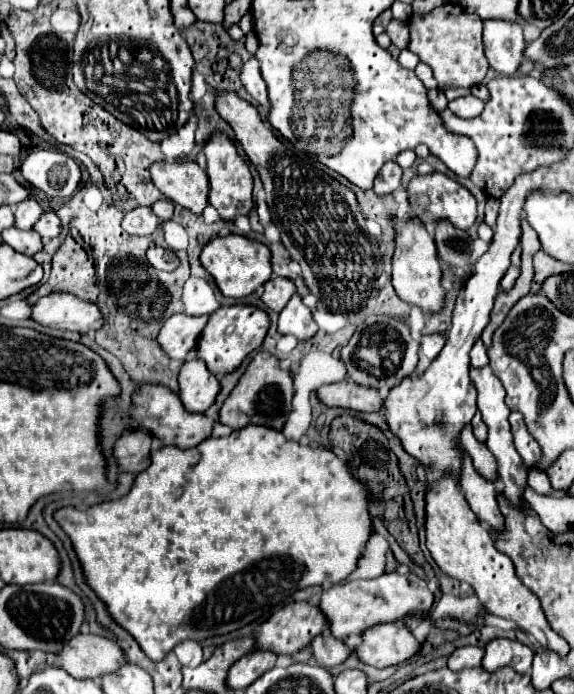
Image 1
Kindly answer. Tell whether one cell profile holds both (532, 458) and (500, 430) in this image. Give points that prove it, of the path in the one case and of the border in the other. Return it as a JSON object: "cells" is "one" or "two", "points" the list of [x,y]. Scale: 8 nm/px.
{"cells":"two","points":[[511,411],[509,422],[514,446],[518,454],[524,459],[524,464],[530,469]]}

